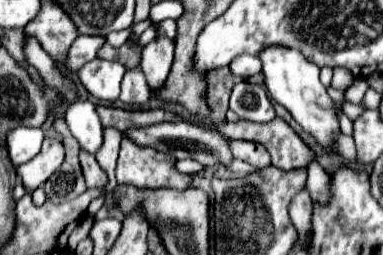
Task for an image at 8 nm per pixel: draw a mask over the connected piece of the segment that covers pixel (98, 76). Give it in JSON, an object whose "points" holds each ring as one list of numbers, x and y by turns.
{"points":[[92,59,88,65,80,67,76,71,80,83,98,99,102,101,114,101,120,95,120,83,126,73,126,67,118,61,104,61,104,59]]}

